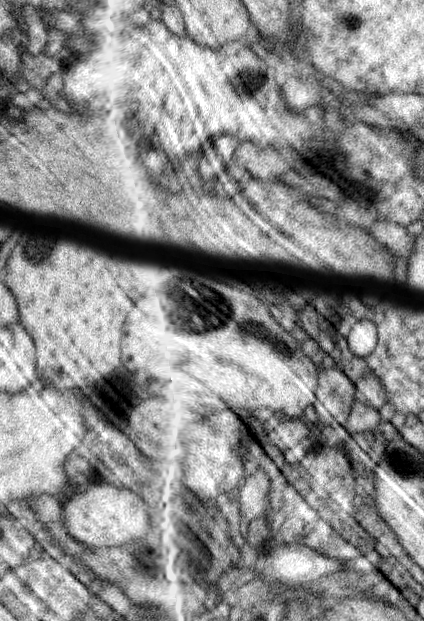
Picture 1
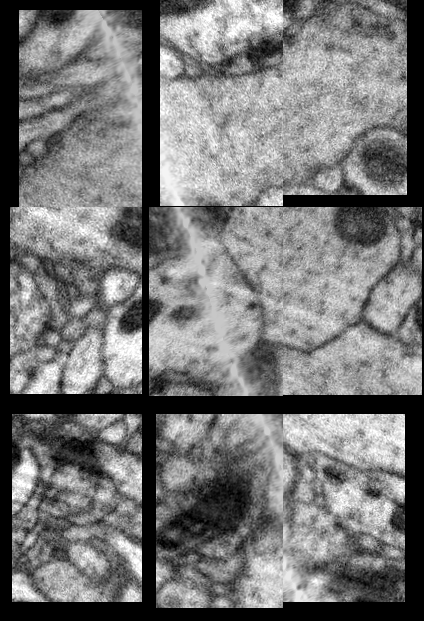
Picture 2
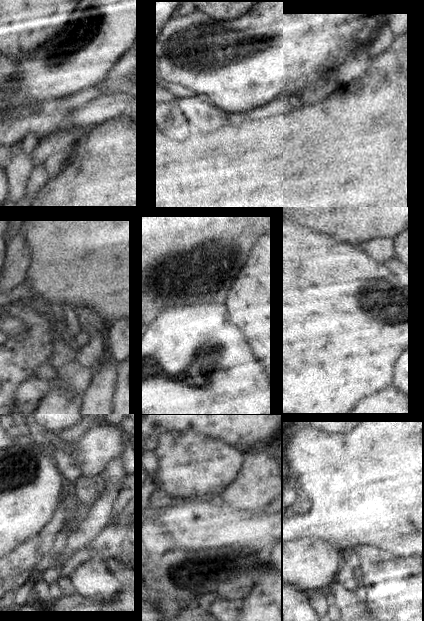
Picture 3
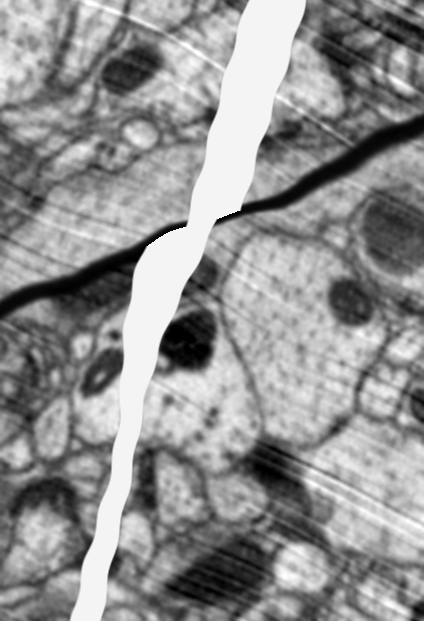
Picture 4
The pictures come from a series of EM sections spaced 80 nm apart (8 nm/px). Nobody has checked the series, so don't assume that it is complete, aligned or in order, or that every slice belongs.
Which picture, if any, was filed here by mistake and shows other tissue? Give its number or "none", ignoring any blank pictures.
none

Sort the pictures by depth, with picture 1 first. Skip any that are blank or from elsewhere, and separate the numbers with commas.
1, 4, 2, 3

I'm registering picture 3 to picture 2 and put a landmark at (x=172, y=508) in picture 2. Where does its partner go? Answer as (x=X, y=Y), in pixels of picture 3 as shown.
(x=192, y=553)

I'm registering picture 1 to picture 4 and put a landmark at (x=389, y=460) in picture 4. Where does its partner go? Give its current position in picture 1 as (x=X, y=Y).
(x=1, y=423)

